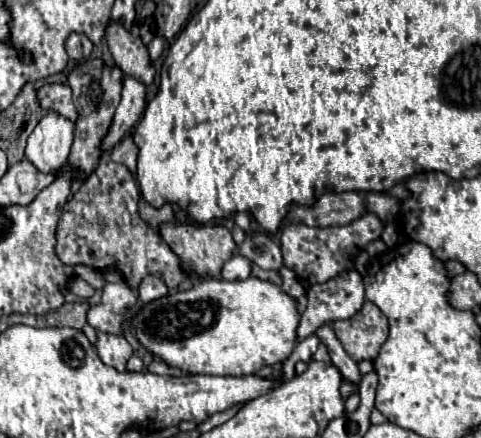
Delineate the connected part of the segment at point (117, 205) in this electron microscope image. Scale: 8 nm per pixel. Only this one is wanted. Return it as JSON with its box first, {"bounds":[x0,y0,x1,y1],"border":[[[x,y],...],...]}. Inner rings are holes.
{"bounds":[56,151,186,291],"border":[[[104,151],[98,169],[78,187],[62,209],[56,229],[56,257],[70,267],[86,265],[100,273],[114,269],[134,291],[138,291],[146,275],[160,275],[168,289],[176,289],[186,279],[186,273],[180,269],[178,257],[164,239],[140,219],[138,201],[140,191],[130,169],[114,163],[110,151]]]}

